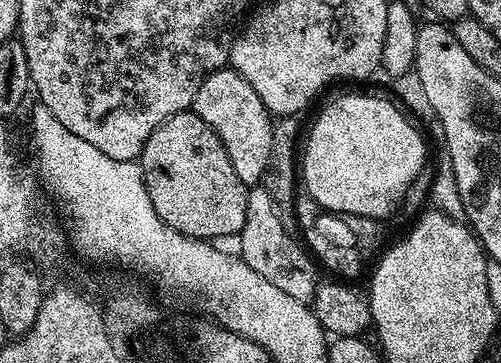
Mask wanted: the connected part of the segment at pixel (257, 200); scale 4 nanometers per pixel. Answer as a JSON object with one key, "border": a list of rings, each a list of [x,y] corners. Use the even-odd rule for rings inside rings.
{"border":[[[262,186],[249,188],[247,214],[243,222],[243,230],[239,233],[240,240],[239,255],[242,260],[247,262],[247,266],[251,266],[251,270],[255,270],[255,274],[267,278],[267,282],[271,282],[271,286],[276,286],[279,290],[291,294],[291,298],[295,298],[299,302],[309,304],[313,300],[314,292],[319,285],[318,269],[315,267],[310,253],[298,241],[292,240],[283,232],[283,228],[279,226],[279,221],[272,210],[271,197]]]}

